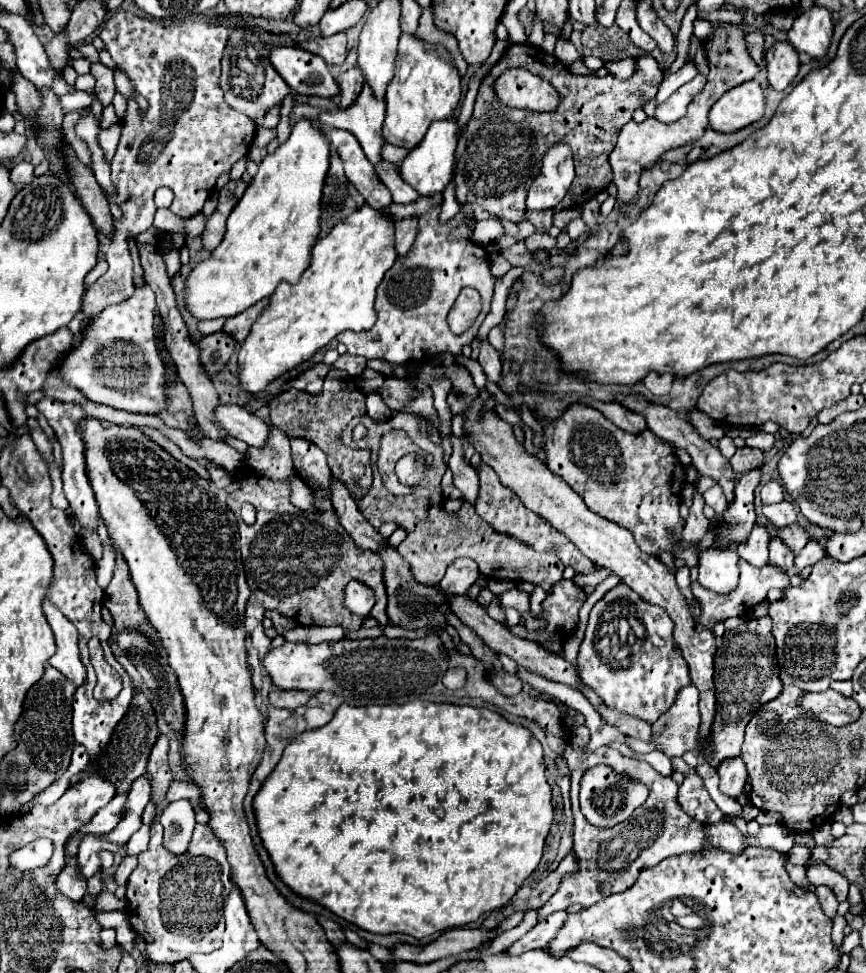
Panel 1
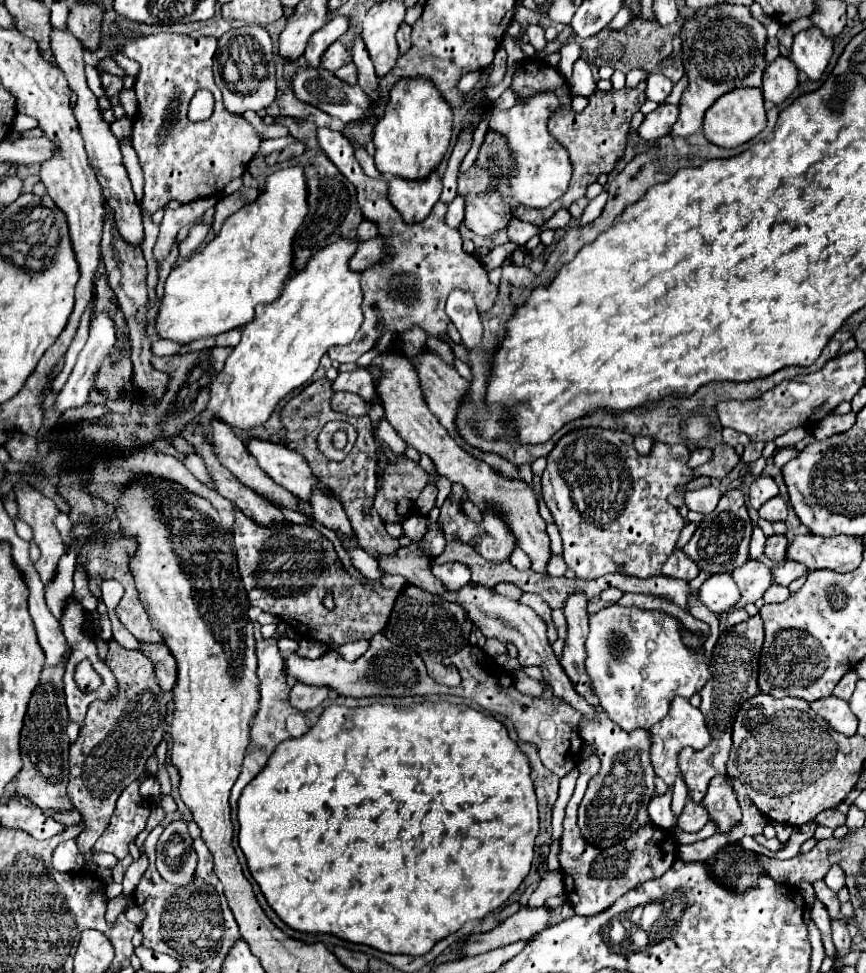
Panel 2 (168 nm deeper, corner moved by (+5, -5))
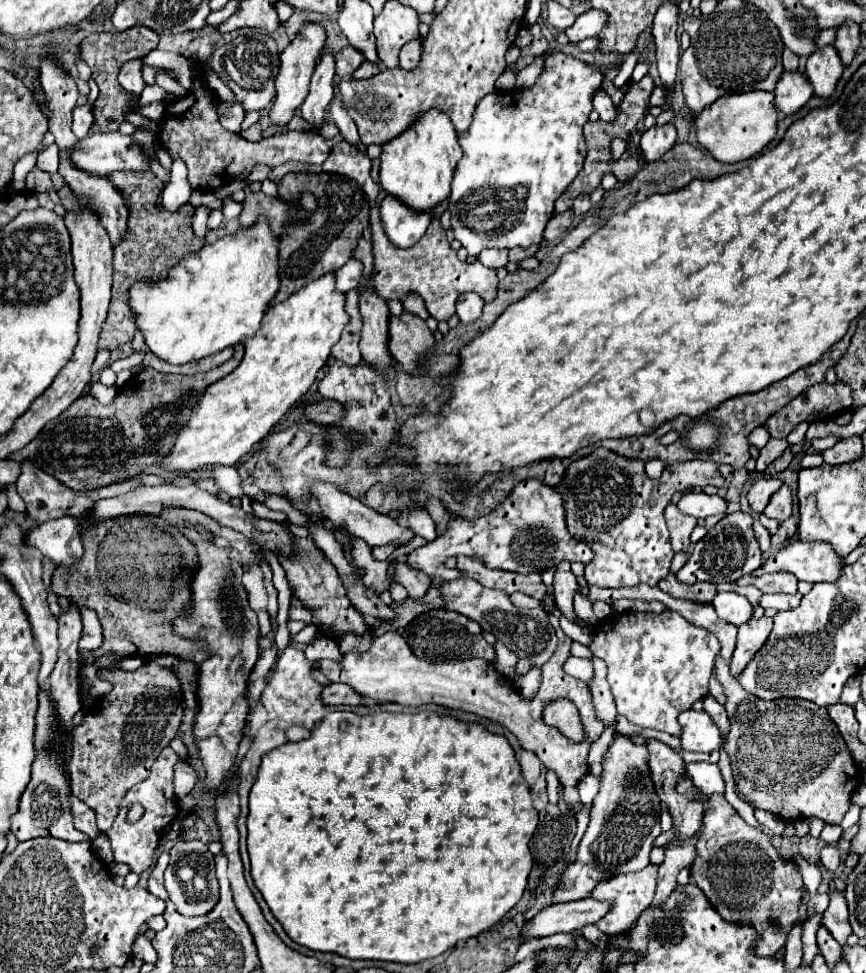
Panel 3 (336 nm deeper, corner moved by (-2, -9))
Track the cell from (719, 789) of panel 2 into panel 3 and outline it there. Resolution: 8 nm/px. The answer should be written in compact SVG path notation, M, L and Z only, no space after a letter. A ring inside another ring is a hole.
M712 795L704 803L704 821L690 875L728 923L756 929L758 939L754 941L754 955L774 955L786 945L790 929L800 919L798 909L806 893L800 869L772 847L770 837L762 829L750 827L722 795ZM770 917L780 919L780 931L770 927Z

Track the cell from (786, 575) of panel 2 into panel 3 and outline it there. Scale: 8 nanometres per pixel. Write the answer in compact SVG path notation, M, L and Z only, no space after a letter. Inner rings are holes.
M770 573L770 575L762 575L762 577L746 575L736 581L736 585L740 585L740 587L756 585L762 593L790 593L790 595L796 593L796 583L798 583L798 579L794 579L794 575L790 575L790 573Z

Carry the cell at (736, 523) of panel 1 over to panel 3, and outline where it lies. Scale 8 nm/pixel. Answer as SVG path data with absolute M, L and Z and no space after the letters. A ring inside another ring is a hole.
M738 511L732 515L726 515L718 525L708 529L706 537L696 543L690 559L680 569L676 579L686 585L700 583L700 581L708 581L714 585L732 583L732 581L740 579L742 575L754 573L760 565L762 565L762 551L758 547L754 531L752 531L752 517L748 513Z

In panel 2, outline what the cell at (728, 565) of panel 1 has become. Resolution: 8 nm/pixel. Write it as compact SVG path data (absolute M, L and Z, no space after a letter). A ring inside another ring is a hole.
M731 573L723 575L711 575L699 589L699 599L713 611L713 613L725 613L739 601L739 589L735 587L735 581L731 579Z

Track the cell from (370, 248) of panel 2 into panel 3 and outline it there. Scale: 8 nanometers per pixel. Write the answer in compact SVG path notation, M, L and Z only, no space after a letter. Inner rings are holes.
M350 259L350 263L342 265L336 273L336 291L338 293L346 293L350 289L356 289L364 271L362 271L362 263L358 263L356 259Z

